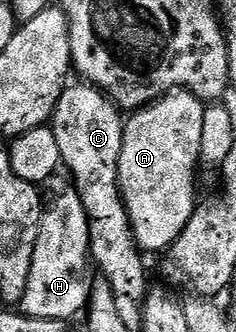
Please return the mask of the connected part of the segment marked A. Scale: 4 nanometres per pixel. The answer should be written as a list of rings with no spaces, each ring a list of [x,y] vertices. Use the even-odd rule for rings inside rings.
[[[177,90],[161,95],[144,108],[135,109],[129,115],[132,117],[127,117],[118,178],[132,237],[136,247],[145,253],[171,249],[194,214],[198,203],[196,166],[201,163],[205,109],[191,92]]]

